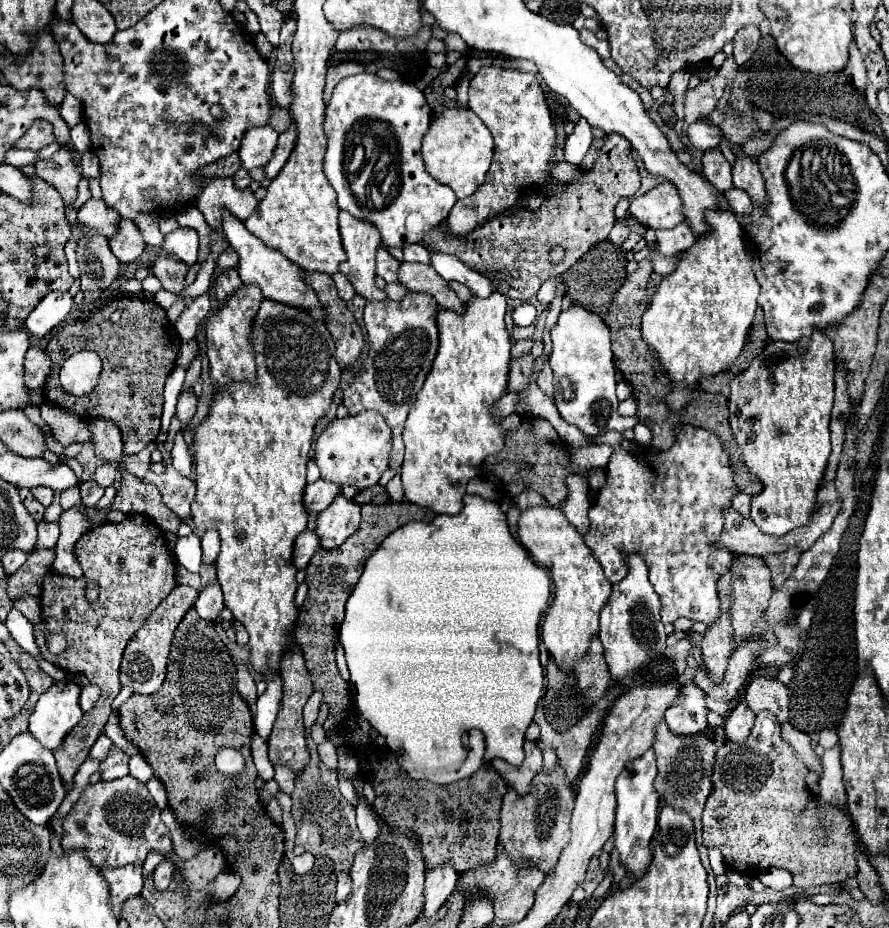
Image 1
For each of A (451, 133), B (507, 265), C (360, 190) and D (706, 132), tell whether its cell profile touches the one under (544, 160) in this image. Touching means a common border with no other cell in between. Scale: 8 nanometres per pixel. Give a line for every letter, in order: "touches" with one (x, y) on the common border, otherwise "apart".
A: touches (493, 150)
B: touches (479, 225)
C: touches (450, 211)
D: apart

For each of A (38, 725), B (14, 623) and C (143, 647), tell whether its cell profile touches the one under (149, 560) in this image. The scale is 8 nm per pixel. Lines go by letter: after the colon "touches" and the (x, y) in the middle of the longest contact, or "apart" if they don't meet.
A: touches (69, 731)
B: touches (35, 637)
C: touches (137, 631)

